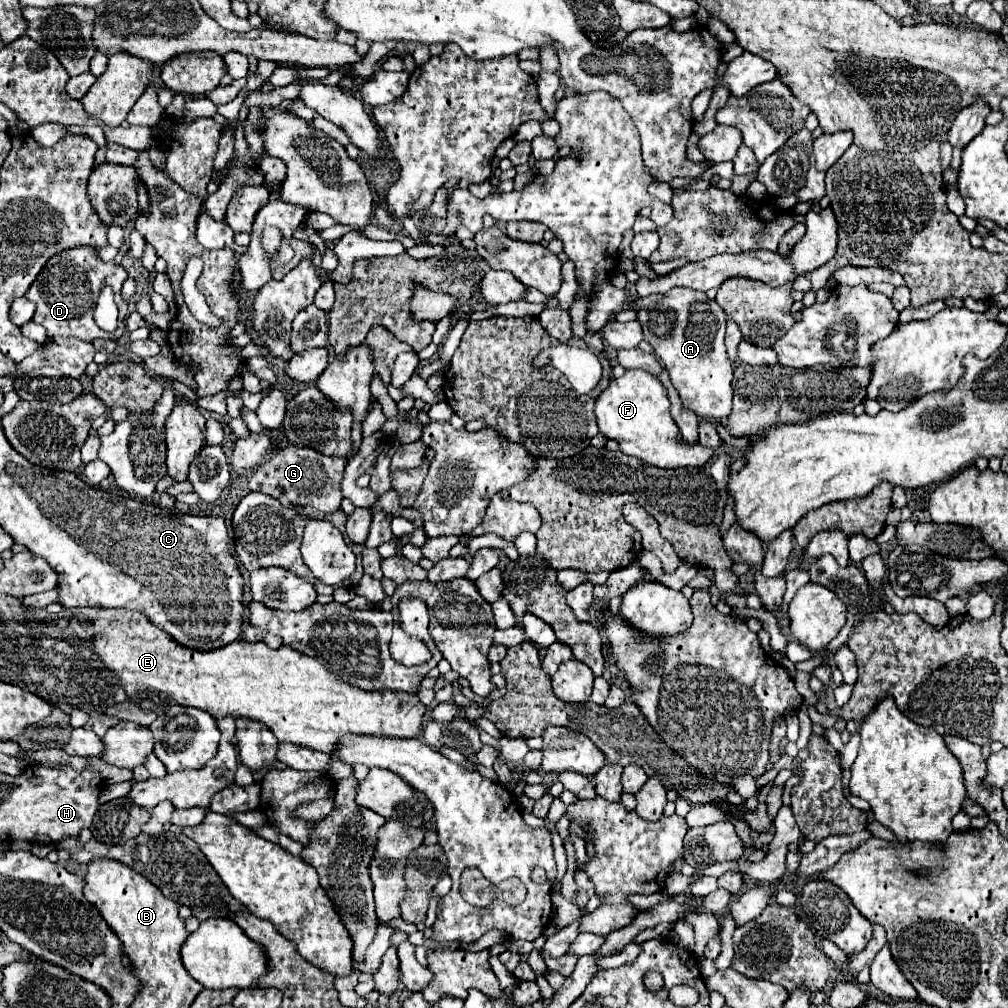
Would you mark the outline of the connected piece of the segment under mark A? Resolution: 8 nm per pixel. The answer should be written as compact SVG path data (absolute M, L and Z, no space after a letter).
M672 288L666 294L650 294L646 298L636 298L632 304L636 310L636 318L642 324L644 340L652 344L654 354L658 356L664 370L670 374L670 382L678 390L682 404L698 414L698 418L722 420L730 414L732 408L732 362L726 356L724 348L724 330L726 330L726 314L724 310L710 300L704 292L692 288Z

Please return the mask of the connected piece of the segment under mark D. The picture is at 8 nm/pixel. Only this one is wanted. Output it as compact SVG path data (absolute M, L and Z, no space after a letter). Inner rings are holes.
M74 248L70 252L60 252L58 256L50 258L46 262L46 268L42 268L42 272L38 274L38 280L34 280L34 284L26 292L26 298L30 302L36 302L36 312L34 312L32 320L46 328L48 338L76 336L86 342L92 342L96 338L118 340L124 334L124 320L128 318L128 304L120 296L120 288L126 278L128 278L128 272L120 264L102 262L94 248ZM102 286L114 288L116 304L120 308L118 330L114 330L114 332L100 330L92 318Z

